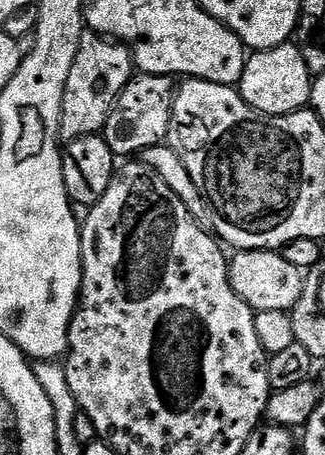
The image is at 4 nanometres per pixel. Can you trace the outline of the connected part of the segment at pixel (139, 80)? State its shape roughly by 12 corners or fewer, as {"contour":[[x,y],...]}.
{"contour":[[132,77],[101,137],[117,156],[160,145],[176,83]]}

